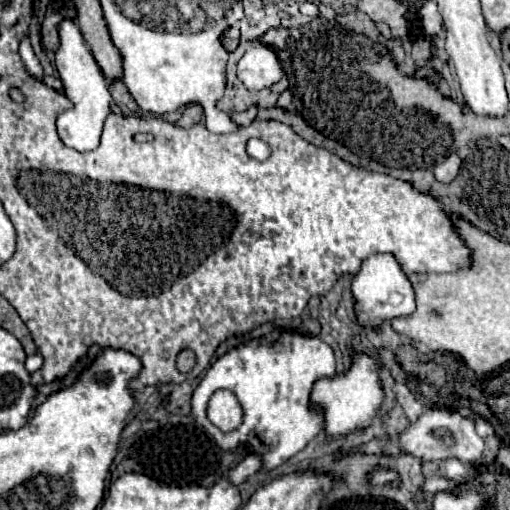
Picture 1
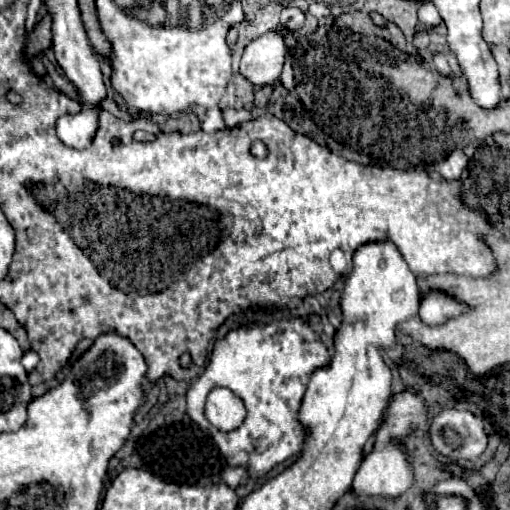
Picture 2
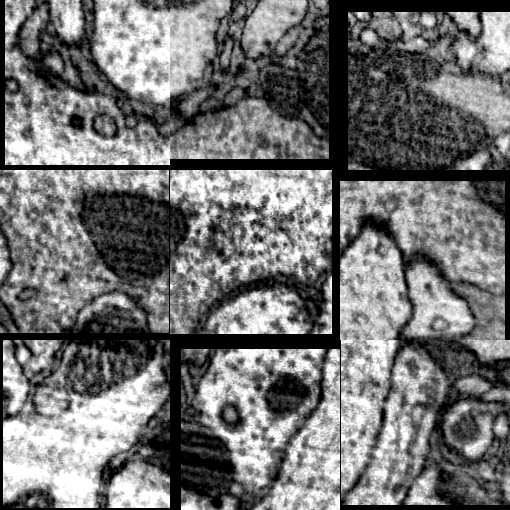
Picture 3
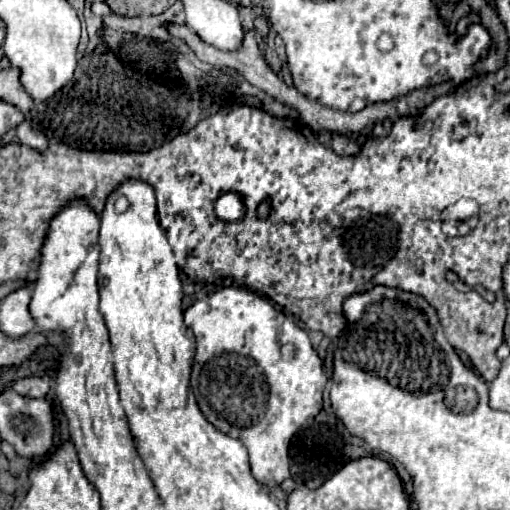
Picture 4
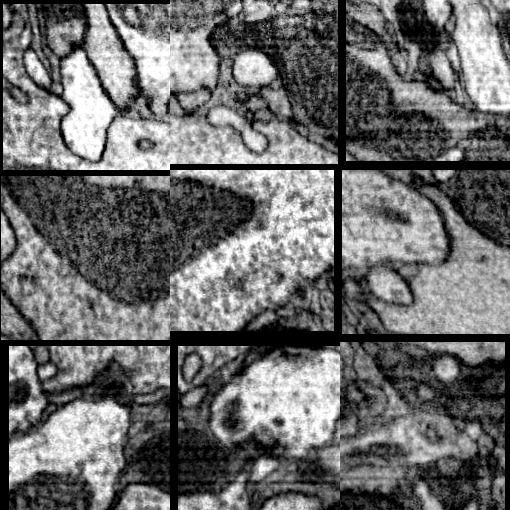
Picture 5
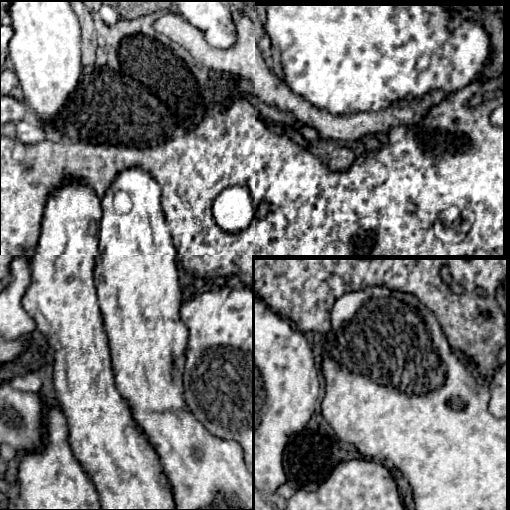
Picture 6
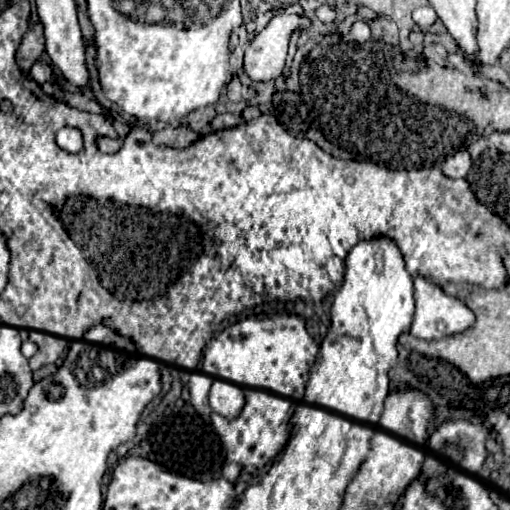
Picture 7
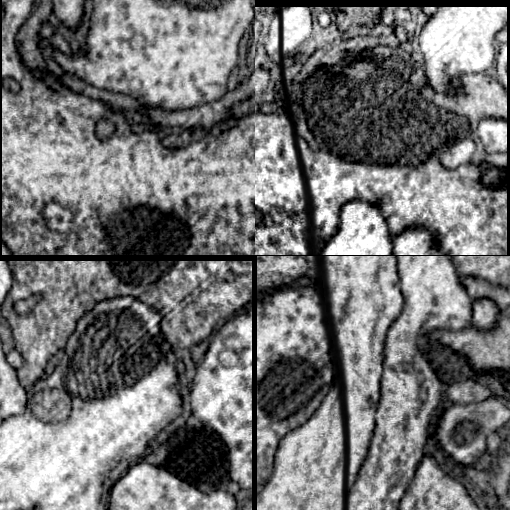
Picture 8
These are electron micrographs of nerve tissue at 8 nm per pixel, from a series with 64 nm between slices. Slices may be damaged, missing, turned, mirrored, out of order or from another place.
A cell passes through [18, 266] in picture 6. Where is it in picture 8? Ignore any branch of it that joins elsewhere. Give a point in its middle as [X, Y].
[485, 311]

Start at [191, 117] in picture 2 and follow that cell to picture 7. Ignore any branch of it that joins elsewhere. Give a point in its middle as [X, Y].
[175, 137]

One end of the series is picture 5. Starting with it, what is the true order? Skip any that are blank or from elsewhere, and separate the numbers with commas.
5, 1, 2, 7, 3, 8, 4, 6

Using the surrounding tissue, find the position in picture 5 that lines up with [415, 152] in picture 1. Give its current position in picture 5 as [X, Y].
[420, 142]

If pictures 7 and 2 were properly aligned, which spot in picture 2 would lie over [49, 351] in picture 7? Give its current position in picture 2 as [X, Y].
[46, 361]

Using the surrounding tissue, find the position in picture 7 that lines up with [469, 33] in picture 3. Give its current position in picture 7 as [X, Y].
[460, 26]

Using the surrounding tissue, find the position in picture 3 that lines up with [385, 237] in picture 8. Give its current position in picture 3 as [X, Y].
[396, 239]

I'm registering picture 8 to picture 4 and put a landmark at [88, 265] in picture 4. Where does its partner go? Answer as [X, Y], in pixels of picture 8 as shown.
[410, 267]

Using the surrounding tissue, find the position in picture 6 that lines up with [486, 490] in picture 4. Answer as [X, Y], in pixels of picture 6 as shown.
[481, 494]

